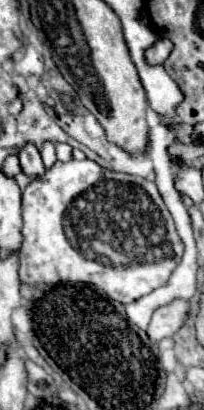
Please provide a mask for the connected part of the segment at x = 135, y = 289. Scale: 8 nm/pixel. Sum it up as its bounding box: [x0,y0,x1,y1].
[20,160,184,304]

